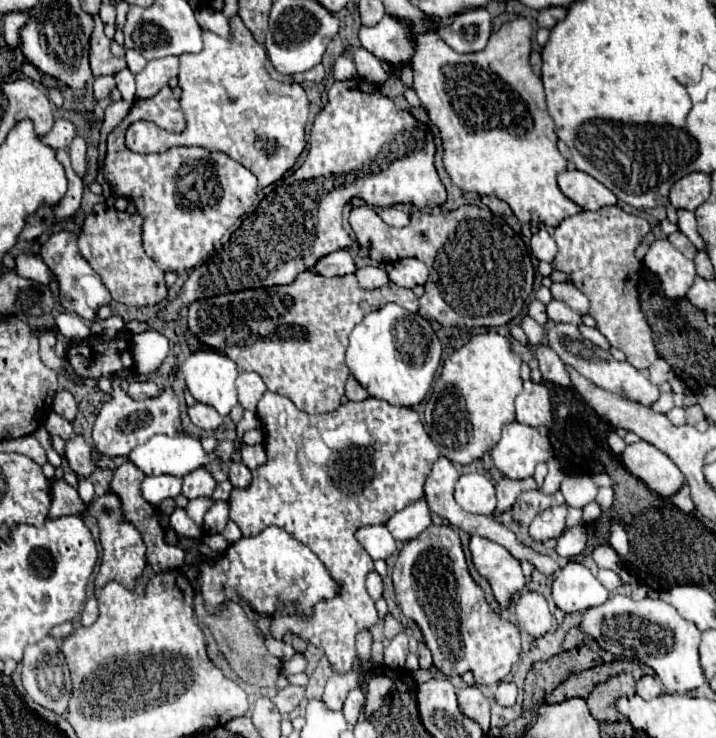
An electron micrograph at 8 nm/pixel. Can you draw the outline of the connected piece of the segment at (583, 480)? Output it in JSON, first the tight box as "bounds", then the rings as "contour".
{"bounds":[561,476,599,508],"contour":[[[565,476],[561,482],[561,492],[565,496],[565,502],[571,508],[583,508],[589,502],[595,500],[599,486],[589,476]]]}

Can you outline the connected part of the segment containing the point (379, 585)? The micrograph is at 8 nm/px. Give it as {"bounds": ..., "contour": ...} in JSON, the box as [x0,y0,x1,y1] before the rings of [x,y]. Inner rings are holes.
{"bounds":[367,570,383,600],"contour":[[[373,570],[369,576],[367,576],[367,592],[373,600],[379,600],[381,598],[381,592],[383,592],[383,582],[381,582],[381,576]]]}

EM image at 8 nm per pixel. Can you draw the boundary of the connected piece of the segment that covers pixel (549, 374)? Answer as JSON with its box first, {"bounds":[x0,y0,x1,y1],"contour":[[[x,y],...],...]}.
{"bounds":[535,346,571,386],"contour":[[[549,346],[535,348],[535,358],[539,360],[539,370],[543,372],[543,380],[549,380],[559,386],[571,386],[571,378],[565,364]]]}

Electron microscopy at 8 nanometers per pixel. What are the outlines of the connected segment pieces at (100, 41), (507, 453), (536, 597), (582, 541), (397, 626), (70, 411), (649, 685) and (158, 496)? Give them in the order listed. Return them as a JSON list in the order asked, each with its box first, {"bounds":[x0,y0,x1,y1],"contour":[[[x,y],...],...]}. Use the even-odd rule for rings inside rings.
[{"bounds":[91,16,127,76],"contour":[[[95,16],[95,30],[91,34],[91,70],[93,76],[105,76],[105,74],[117,74],[127,64],[123,58],[115,58],[109,50],[109,38],[103,34],[103,22],[99,16]]]},{"bounds":[489,422,553,480],"contour":[[[509,422],[503,426],[501,440],[489,450],[493,468],[509,480],[531,478],[535,466],[553,456],[553,448],[547,436],[521,422]]]},{"bounds":[517,590,553,636],"contour":[[[537,590],[521,592],[517,600],[517,622],[519,628],[531,636],[543,636],[553,628],[553,616],[549,614],[547,600]]]},{"bounds":[555,526,587,558],"contour":[[[573,526],[569,530],[565,530],[559,538],[557,538],[557,546],[555,552],[563,558],[571,558],[577,556],[585,550],[587,544],[587,532],[583,526]]]},{"bounds":[385,614,401,640],"contour":[[[387,614],[387,616],[385,616],[385,636],[391,640],[391,638],[395,638],[399,632],[401,632],[401,622],[399,622],[397,618],[393,618],[391,614]]]},{"bounds":[53,390,77,422],"contour":[[[67,390],[57,392],[55,398],[53,398],[53,410],[71,422],[77,414],[77,402],[71,396],[71,392],[67,392]]]},{"bounds":[637,676,663,700],"contour":[[[643,676],[639,682],[637,682],[637,694],[643,698],[643,700],[651,700],[655,696],[659,696],[663,692],[663,686],[657,678],[653,676]]]},{"bounds":[141,476,181,508],"contour":[[[145,476],[141,494],[151,506],[157,508],[165,498],[175,498],[181,494],[181,480],[173,476]]]}]

